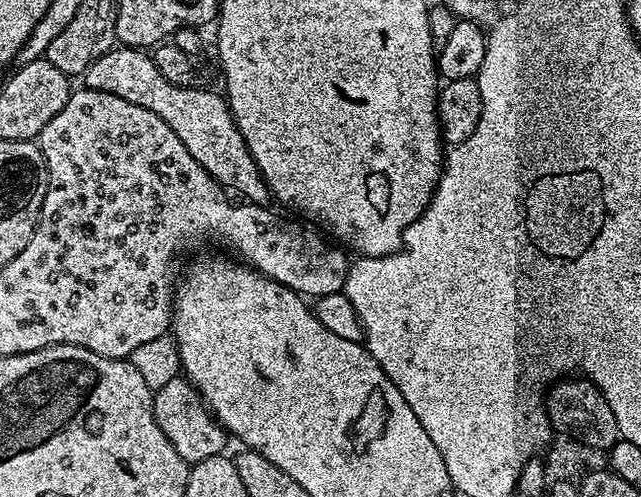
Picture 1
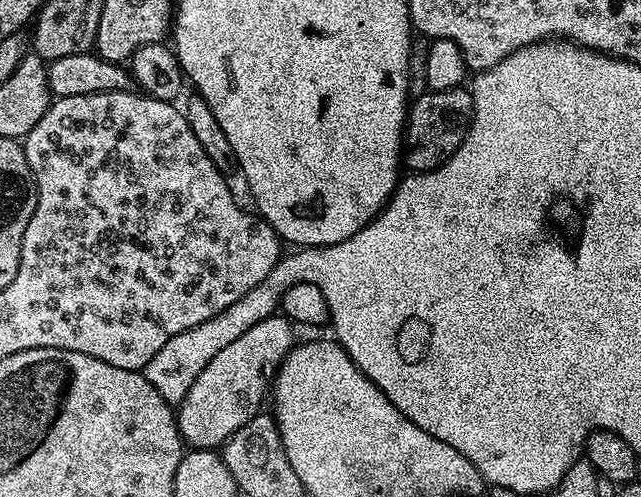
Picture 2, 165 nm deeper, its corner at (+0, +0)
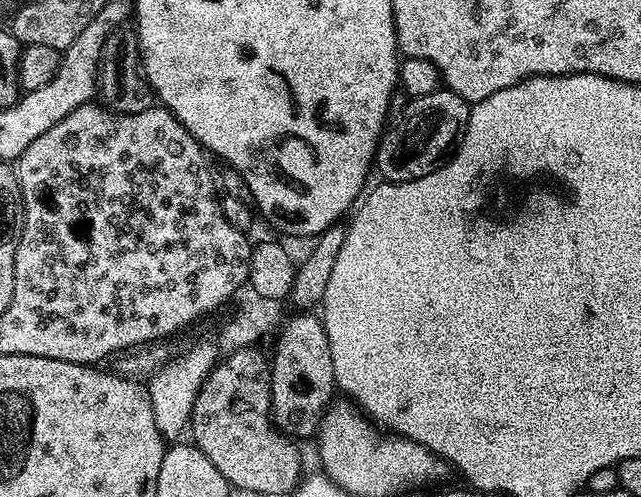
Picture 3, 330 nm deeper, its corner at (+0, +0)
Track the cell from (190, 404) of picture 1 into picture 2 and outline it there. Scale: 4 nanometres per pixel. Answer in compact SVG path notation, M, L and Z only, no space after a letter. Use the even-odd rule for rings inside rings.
M283 314L268 316L264 320L260 320L258 326L250 326L250 330L246 330L246 334L242 334L242 338L234 338L234 342L230 342L230 346L218 350L218 354L214 354L214 358L210 358L210 362L206 362L202 374L198 374L198 378L194 378L194 386L190 386L190 390L186 390L186 398L182 398L182 402L175 409L176 424L180 428L180 439L189 449L219 449L238 429L246 426L246 422L261 415L260 403L263 400L265 403L266 397L269 395L270 381L275 377L276 369L284 361L284 357L294 347L292 331L294 331L294 325L287 316Z

